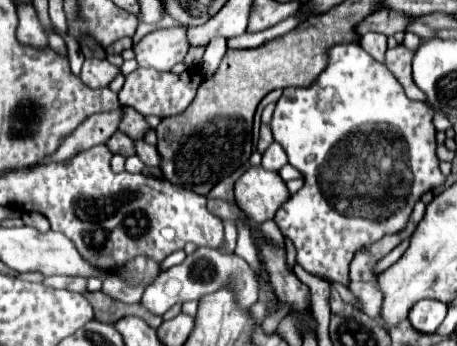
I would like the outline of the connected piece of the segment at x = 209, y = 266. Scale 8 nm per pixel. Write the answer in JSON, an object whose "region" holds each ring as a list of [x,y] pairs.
{"region":[[[196,248],[192,254],[186,256],[186,260],[182,264],[172,266],[166,272],[160,274],[146,288],[140,304],[146,306],[152,314],[162,316],[174,304],[184,304],[184,302],[190,302],[190,300],[198,302],[202,296],[218,292],[222,288],[230,288],[230,292],[236,298],[238,308],[242,308],[242,310],[248,310],[258,300],[258,278],[256,278],[256,272],[240,256],[236,256],[236,254],[222,254],[220,250],[212,250],[212,248]]]}

